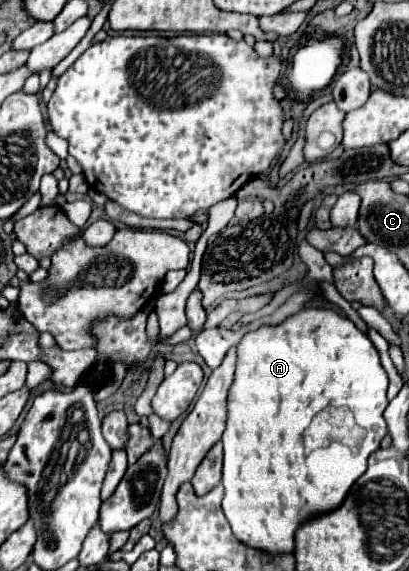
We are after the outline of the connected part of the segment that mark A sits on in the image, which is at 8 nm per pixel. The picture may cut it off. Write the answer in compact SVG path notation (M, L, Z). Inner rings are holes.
M303 309L291 317L287 317L281 325L277 327L259 327L257 331L247 333L241 343L237 345L237 373L235 373L235 381L231 385L229 391L229 401L227 401L227 409L229 409L229 417L227 417L227 429L223 433L223 447L225 447L225 461L223 461L223 487L225 487L225 495L223 495L223 513L233 529L233 535L243 543L249 545L253 549L271 553L271 555L283 555L283 553L293 553L295 551L295 531L301 527L303 521L309 521L311 517L323 515L331 509L337 509L337 505L343 503L343 499L347 497L351 485L355 483L361 473L365 473L365 469L359 467L359 461L367 461L367 457L379 449L381 439L387 435L387 423L383 419L383 411L387 407L387 375L381 367L379 355L373 347L373 343L367 339L365 333L361 333L353 321L343 319L337 311L331 309ZM325 407L349 407L353 413L353 419L357 423L355 429L355 439L347 441L347 443L331 443L329 447L321 447L315 449L311 453L305 453L305 443L303 443L303 433L309 427L309 421Z

